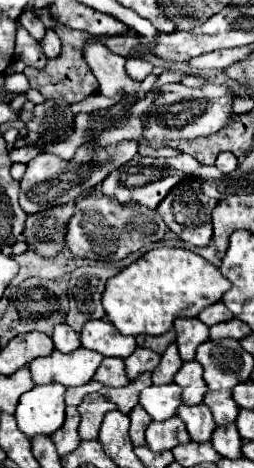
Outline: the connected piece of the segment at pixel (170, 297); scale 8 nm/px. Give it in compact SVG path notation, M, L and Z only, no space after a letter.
M155 248L107 280L101 302L107 320L121 334L161 336L173 328L175 318L197 317L229 288L231 282L199 254L185 248Z

